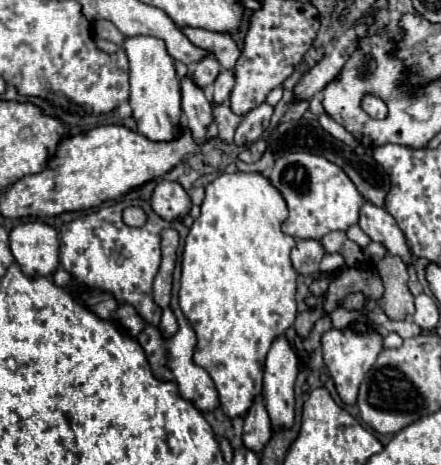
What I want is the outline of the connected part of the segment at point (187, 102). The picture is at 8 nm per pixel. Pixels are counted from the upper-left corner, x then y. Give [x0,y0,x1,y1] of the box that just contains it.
[180,73,214,141]

